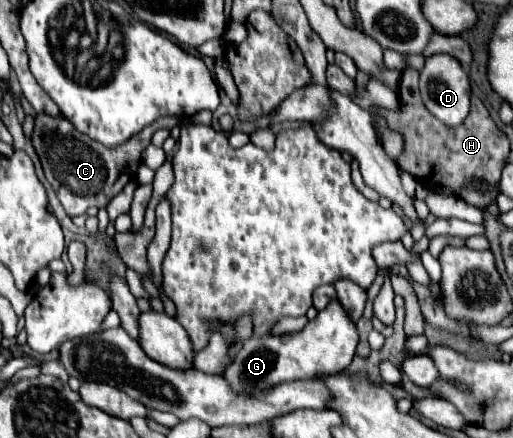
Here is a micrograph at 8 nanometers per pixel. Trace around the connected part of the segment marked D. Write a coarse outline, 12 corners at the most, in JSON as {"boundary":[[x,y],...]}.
{"boundary":[[448,54],[426,58],[420,96],[448,126],[470,110],[470,82]]}

